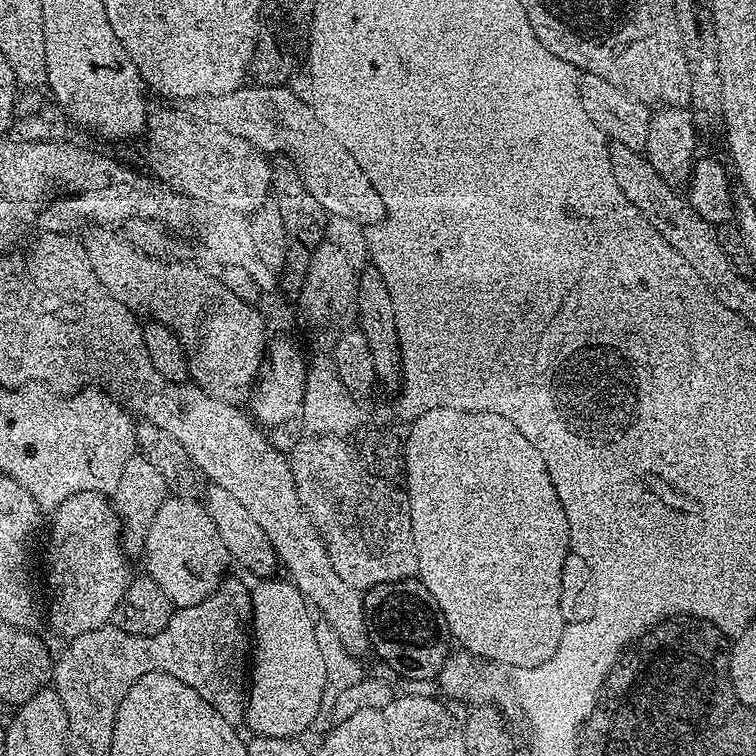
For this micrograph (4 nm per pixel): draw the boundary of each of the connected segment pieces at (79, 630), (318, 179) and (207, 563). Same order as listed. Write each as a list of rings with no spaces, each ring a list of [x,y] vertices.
[[[103,492],[74,494],[59,504],[51,516],[48,588],[52,591],[53,600],[52,605],[46,608],[46,624],[63,638],[90,634],[90,630],[98,630],[111,621],[130,583],[128,564],[122,551],[120,518],[111,499]]]
[[[256,84],[248,87],[242,86],[225,96],[203,101],[203,119],[230,134],[238,134],[238,138],[246,138],[246,142],[265,154],[283,154],[292,159],[294,166],[298,166],[298,174],[302,174],[302,182],[306,182],[306,190],[318,198],[318,206],[322,206],[328,216],[350,218],[362,226],[383,221],[384,207],[378,190],[374,190],[354,154],[318,122],[318,114],[314,114],[305,97],[303,100],[288,86],[267,88]]]
[[[169,495],[168,499],[158,506],[158,514],[154,514],[154,522],[150,522],[150,530],[144,539],[142,559],[147,575],[151,576],[166,598],[177,609],[189,608],[202,602],[216,591],[220,581],[225,579],[224,572],[230,565],[230,557],[208,509],[199,499]]]

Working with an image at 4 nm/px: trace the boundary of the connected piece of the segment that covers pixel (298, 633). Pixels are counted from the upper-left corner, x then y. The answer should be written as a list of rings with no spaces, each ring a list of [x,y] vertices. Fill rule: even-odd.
[[[264,578],[259,581],[260,584],[257,586],[257,588],[253,587],[251,589],[252,594],[252,622],[250,625],[250,632],[251,635],[254,637],[254,655],[251,657],[250,660],[250,687],[248,689],[248,711],[246,713],[246,724],[247,727],[252,727],[251,730],[255,735],[258,736],[273,736],[274,738],[286,738],[287,736],[296,738],[299,737],[301,734],[300,732],[304,732],[307,730],[307,728],[311,729],[313,725],[316,723],[316,719],[318,718],[318,714],[322,709],[325,707],[324,702],[324,691],[326,690],[326,682],[328,681],[328,671],[326,670],[326,662],[324,661],[324,650],[322,647],[322,640],[321,637],[316,637],[316,624],[314,621],[312,621],[313,613],[310,611],[310,605],[307,600],[304,599],[304,596],[297,590],[296,585],[292,583],[291,579],[283,578],[284,580],[276,580],[277,578]]]

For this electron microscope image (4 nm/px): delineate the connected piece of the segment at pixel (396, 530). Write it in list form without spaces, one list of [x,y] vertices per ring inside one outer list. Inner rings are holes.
[[[315,434],[309,435],[307,438],[309,440],[302,441],[293,452],[290,452],[292,477],[296,483],[300,505],[306,509],[309,518],[314,522],[314,526],[320,531],[326,550],[330,554],[330,560],[334,562],[334,570],[338,570],[338,578],[350,582],[350,586],[361,590],[367,590],[379,584],[394,582],[395,580],[413,579],[418,573],[418,550],[414,550],[414,534],[410,526],[410,506],[408,505],[407,495],[397,485],[388,484],[382,478],[370,474],[370,470],[366,470],[366,466],[360,460],[359,451],[353,445],[351,448],[347,439],[339,436],[318,436]]]

